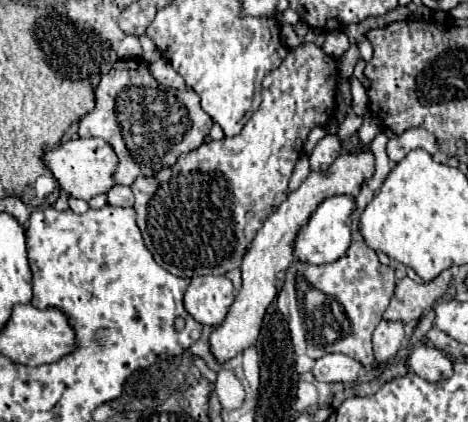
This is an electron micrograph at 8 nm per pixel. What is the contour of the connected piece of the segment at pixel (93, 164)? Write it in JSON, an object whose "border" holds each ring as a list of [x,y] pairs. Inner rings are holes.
{"border":[[[77,138],[63,142],[43,154],[43,164],[51,170],[53,178],[59,182],[63,192],[85,202],[89,202],[97,194],[109,192],[115,186],[113,170],[117,166],[117,156],[113,148],[101,138]]]}

